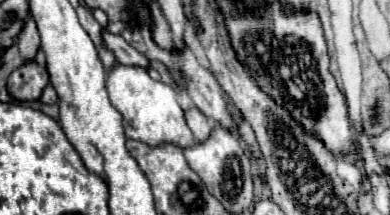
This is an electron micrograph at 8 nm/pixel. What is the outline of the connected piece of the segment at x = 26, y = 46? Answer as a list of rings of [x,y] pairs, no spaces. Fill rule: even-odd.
[[[26,17],[24,27],[22,27],[20,35],[18,35],[18,47],[20,47],[20,53],[26,59],[34,59],[34,55],[36,55],[36,51],[40,47],[40,37],[38,37],[34,19],[30,19],[30,17]]]

